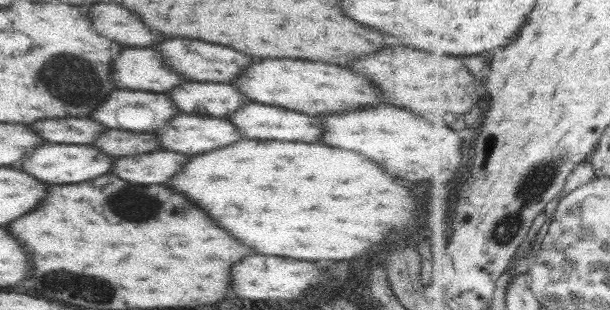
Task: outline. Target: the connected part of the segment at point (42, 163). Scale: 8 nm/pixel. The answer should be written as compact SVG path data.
M40 143L32 153L28 153L26 157L20 159L20 169L42 183L66 185L66 183L80 183L80 181L88 181L92 177L104 175L110 169L110 163L112 163L112 157L104 157L104 153L98 153L96 149L92 149L88 145Z

